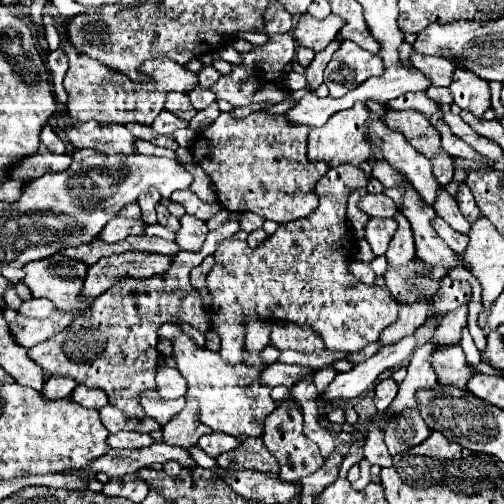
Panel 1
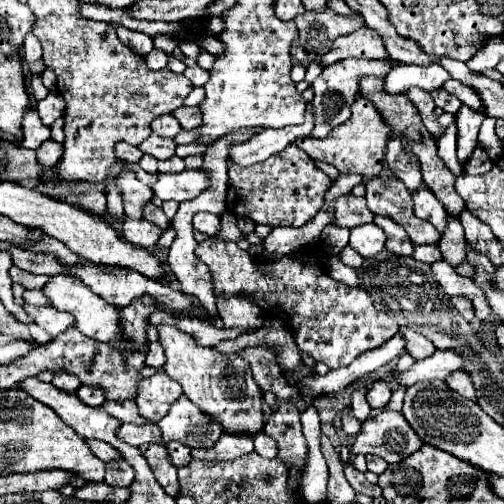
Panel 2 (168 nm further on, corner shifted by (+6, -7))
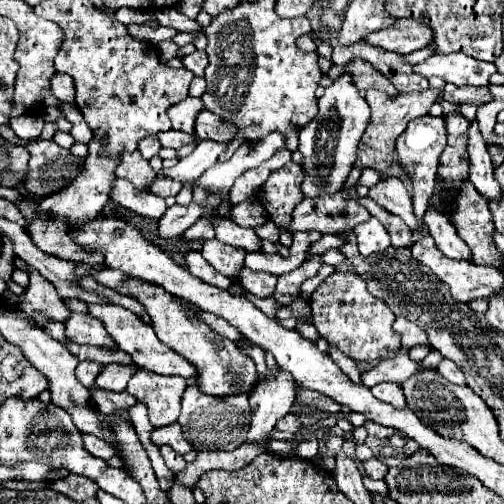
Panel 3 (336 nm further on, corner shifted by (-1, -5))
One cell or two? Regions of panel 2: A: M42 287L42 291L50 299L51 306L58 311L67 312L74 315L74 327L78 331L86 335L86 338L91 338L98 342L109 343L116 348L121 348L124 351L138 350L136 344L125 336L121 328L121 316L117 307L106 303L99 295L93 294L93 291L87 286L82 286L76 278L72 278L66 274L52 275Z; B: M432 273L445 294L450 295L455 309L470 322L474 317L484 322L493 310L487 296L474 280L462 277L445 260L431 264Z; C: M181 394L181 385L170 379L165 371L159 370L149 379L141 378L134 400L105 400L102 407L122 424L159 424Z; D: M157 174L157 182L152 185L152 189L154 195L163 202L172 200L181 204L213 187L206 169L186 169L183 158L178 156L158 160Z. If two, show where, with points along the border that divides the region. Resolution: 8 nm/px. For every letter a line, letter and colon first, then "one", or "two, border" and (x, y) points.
A: one
B: two, border (452, 297), (454, 295), (461, 295), (467, 298), (472, 304), (474, 316)
C: two, border (134, 400), (138, 412), (148, 421)
D: two, border (185, 168), (178, 172), (158, 174)

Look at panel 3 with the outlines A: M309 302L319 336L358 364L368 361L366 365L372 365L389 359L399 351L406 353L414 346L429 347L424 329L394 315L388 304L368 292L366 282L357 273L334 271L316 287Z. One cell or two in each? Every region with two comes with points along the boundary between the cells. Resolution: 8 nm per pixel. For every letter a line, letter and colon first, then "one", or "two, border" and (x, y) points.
A: two, border (397, 317), (392, 322), (392, 327), (399, 335), (401, 350)

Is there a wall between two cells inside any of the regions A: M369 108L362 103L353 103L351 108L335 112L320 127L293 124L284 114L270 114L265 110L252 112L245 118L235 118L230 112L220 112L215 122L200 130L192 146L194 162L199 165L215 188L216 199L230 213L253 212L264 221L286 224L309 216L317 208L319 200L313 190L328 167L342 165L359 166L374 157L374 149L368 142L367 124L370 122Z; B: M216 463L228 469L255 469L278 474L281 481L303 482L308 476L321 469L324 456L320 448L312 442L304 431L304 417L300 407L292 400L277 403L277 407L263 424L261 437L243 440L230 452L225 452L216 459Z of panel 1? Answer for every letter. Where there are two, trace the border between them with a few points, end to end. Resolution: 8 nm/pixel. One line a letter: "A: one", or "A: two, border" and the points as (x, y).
A: two, border (310, 127), (307, 135), (306, 158), (309, 162), (324, 162), (328, 166)
B: two, border (260, 437), (264, 447), (276, 460), (278, 473)

